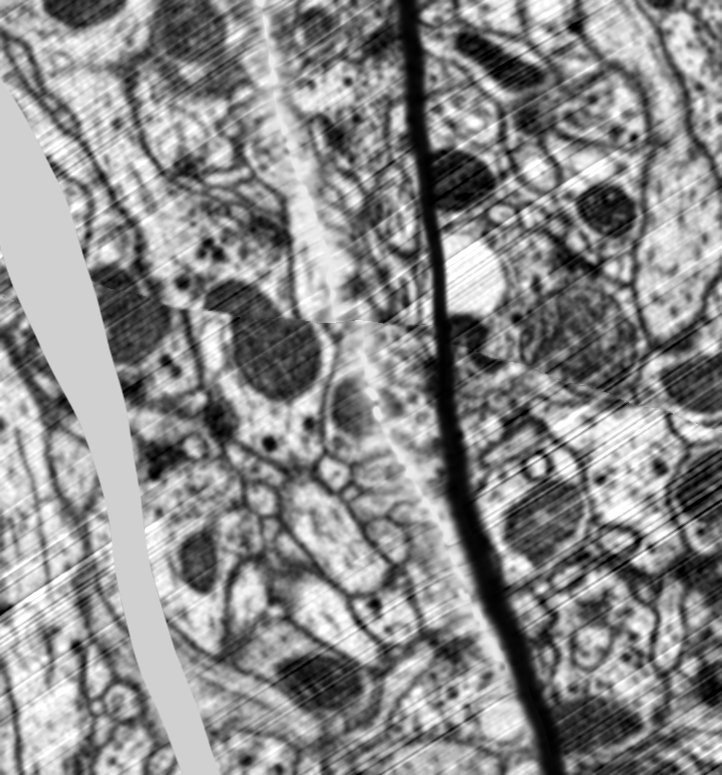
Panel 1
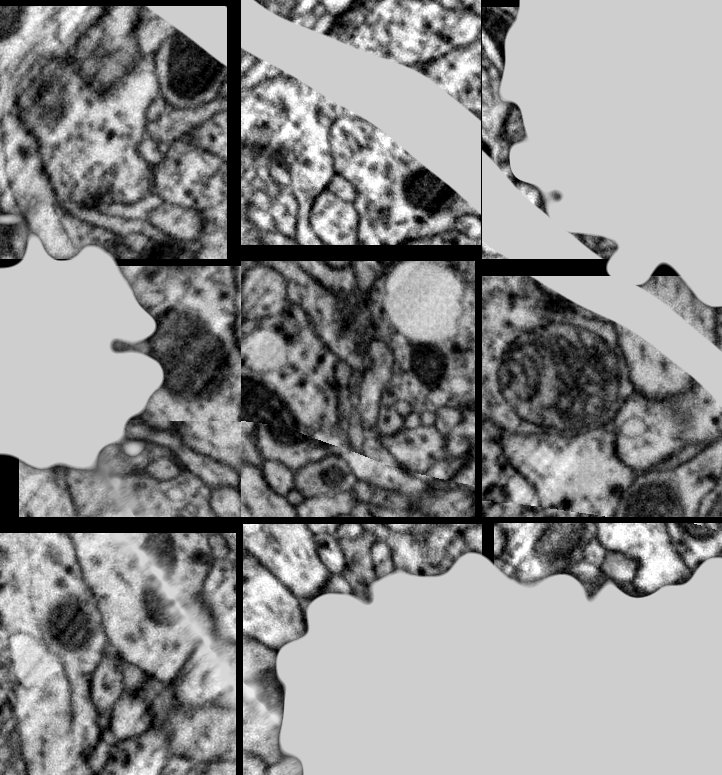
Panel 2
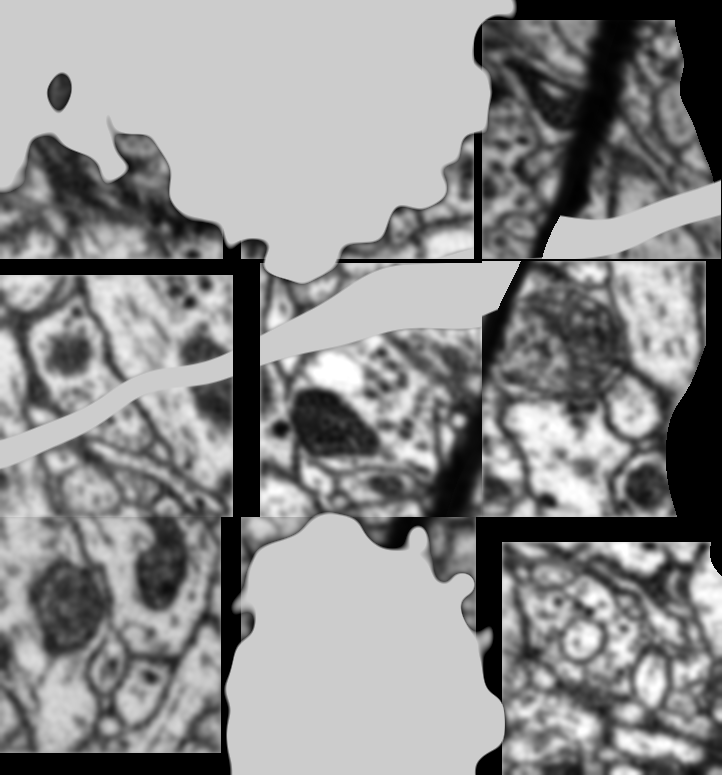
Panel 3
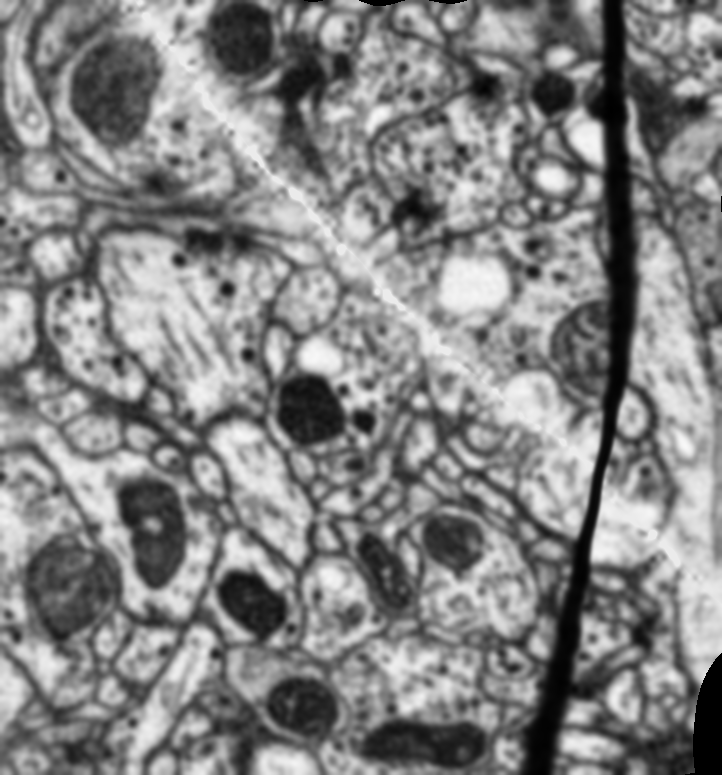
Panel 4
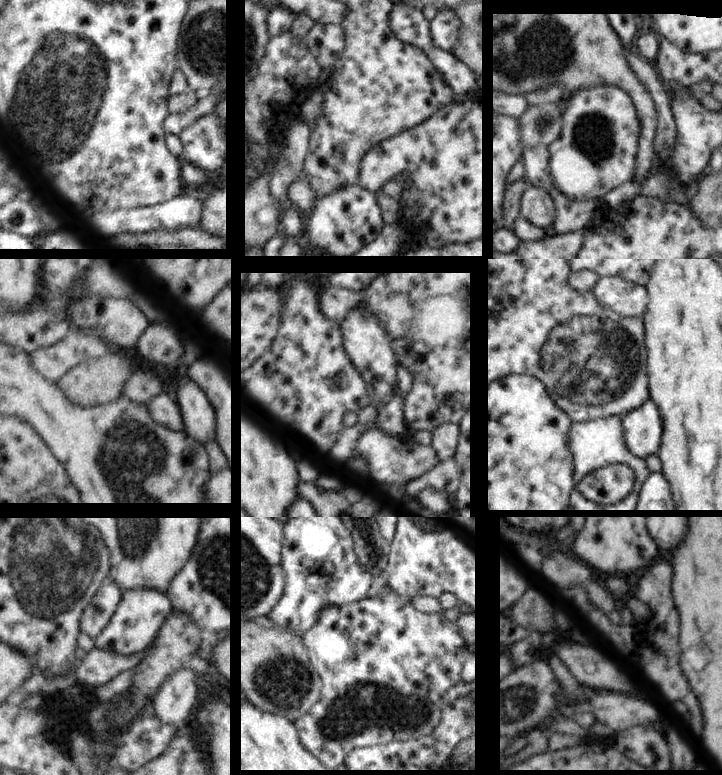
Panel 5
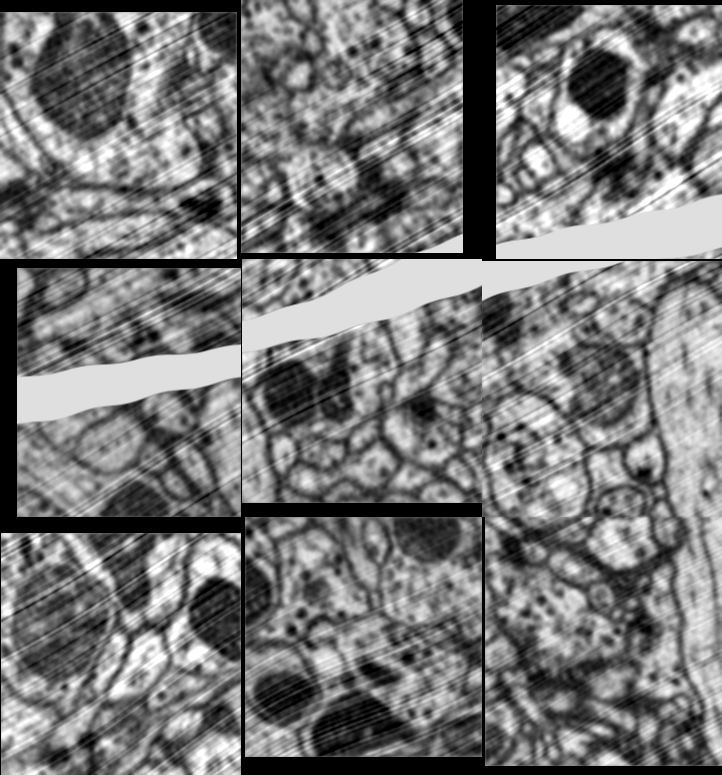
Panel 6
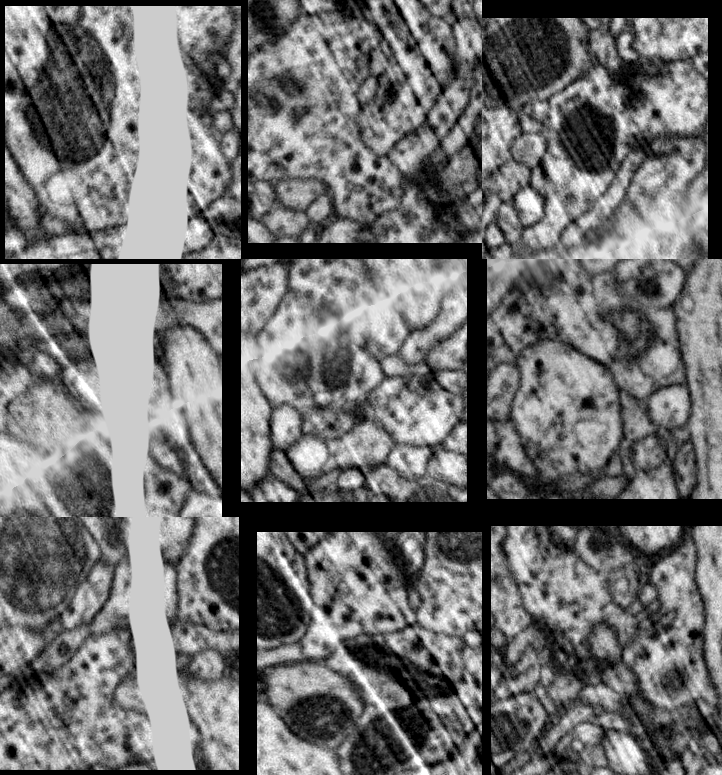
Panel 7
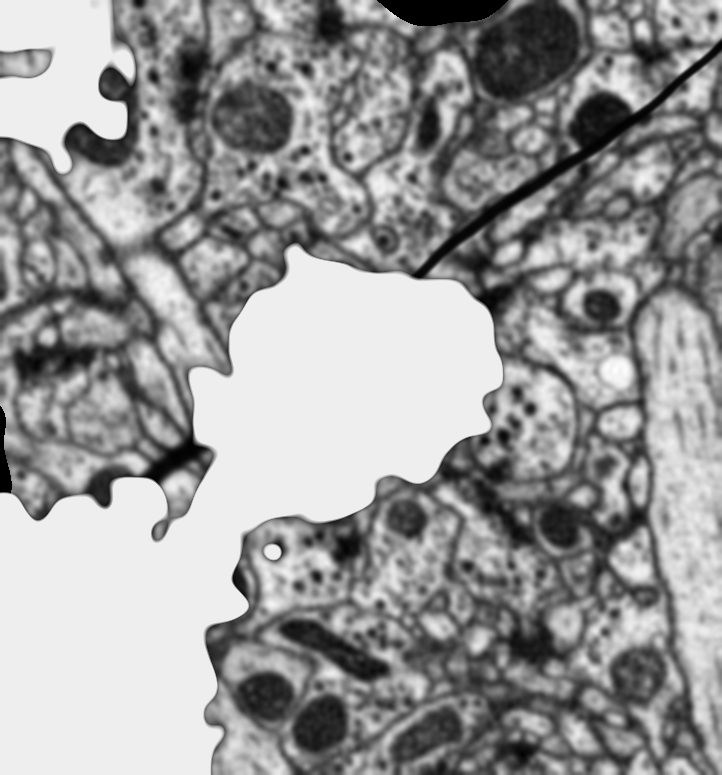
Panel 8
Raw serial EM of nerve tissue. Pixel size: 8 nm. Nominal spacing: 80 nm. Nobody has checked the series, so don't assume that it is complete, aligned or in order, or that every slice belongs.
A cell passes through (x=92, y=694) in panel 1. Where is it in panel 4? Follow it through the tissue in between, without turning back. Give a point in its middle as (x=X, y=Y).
(x=111, y=641)

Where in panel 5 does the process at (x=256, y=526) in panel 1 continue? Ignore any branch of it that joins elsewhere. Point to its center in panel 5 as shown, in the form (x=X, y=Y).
(x=151, y=485)

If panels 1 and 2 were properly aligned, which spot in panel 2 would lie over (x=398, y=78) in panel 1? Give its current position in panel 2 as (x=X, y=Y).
(x=377, y=45)

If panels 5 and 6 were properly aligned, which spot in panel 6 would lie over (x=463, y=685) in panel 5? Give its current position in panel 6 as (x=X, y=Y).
(x=465, y=712)

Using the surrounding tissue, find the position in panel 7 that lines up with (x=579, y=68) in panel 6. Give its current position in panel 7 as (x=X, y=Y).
(x=569, y=121)

